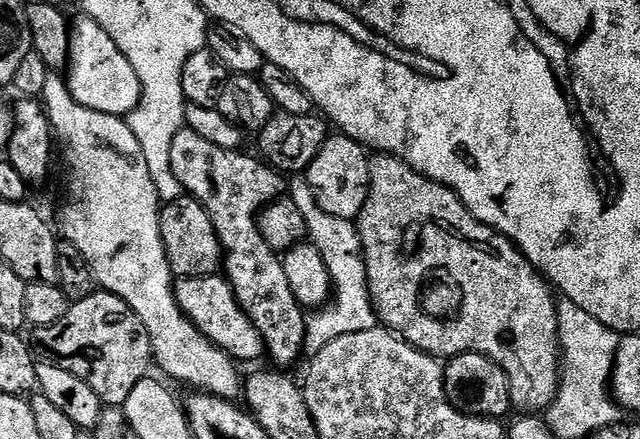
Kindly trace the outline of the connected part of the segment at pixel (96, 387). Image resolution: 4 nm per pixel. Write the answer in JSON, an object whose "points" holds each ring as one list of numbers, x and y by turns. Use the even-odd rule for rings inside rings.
{"points":[[96,292,87,299,72,302,69,312,65,312,65,316,57,320,57,324,40,326,34,334,36,340,52,354,48,355,58,365,64,366,79,378,86,378,89,388,93,388,93,392,97,392,99,399,108,407,124,406,129,400,129,392,137,388,142,378,148,377,150,370,147,369,152,369,153,366,151,337,145,324,141,324,133,308,129,308,129,304,125,304,125,300,121,300,115,294]]}

